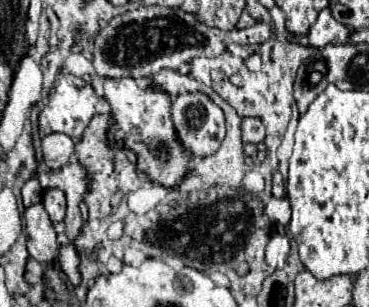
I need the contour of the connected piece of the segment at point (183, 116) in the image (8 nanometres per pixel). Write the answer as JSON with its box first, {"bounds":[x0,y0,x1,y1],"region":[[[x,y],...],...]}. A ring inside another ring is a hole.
{"bounds":[171,93,225,159],"region":[[[187,93],[187,95],[175,97],[173,105],[171,105],[171,117],[173,117],[173,125],[177,129],[177,139],[191,153],[193,159],[209,157],[221,147],[221,141],[225,137],[225,117],[223,117],[223,111],[207,95]]]}

